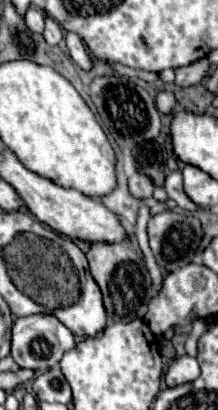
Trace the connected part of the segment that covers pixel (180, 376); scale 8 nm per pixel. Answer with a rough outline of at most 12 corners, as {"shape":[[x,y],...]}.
{"shape":[[190,355],[172,361],[164,381],[168,387],[200,377],[198,361]]}

